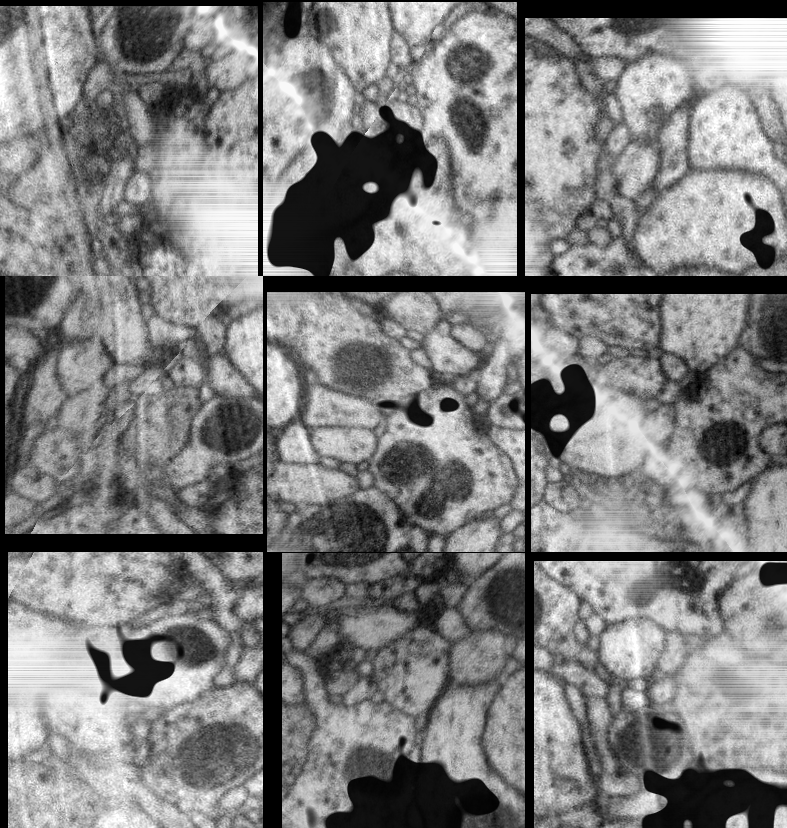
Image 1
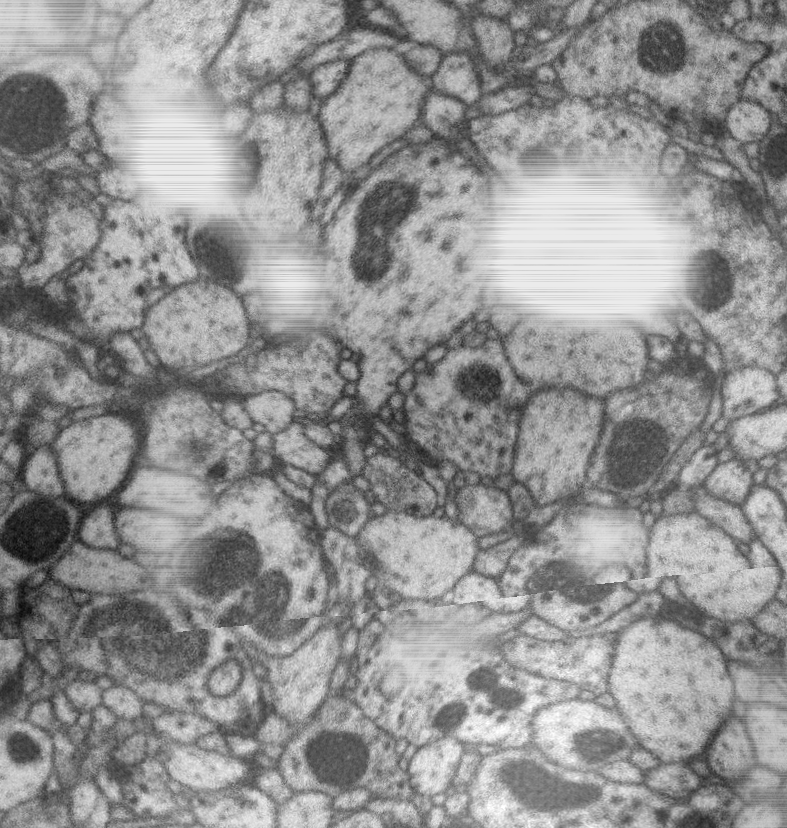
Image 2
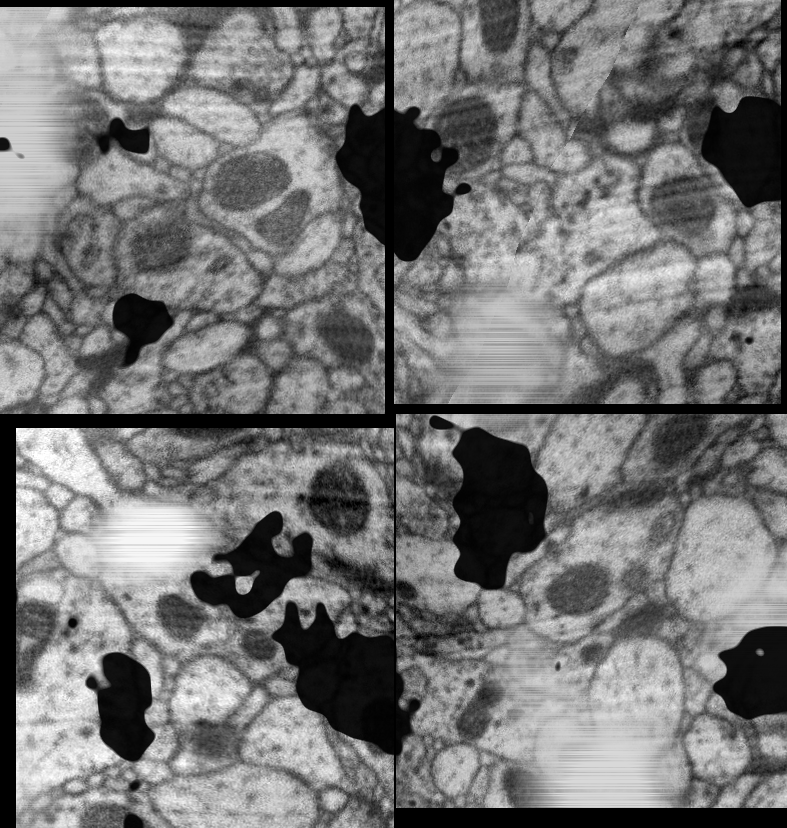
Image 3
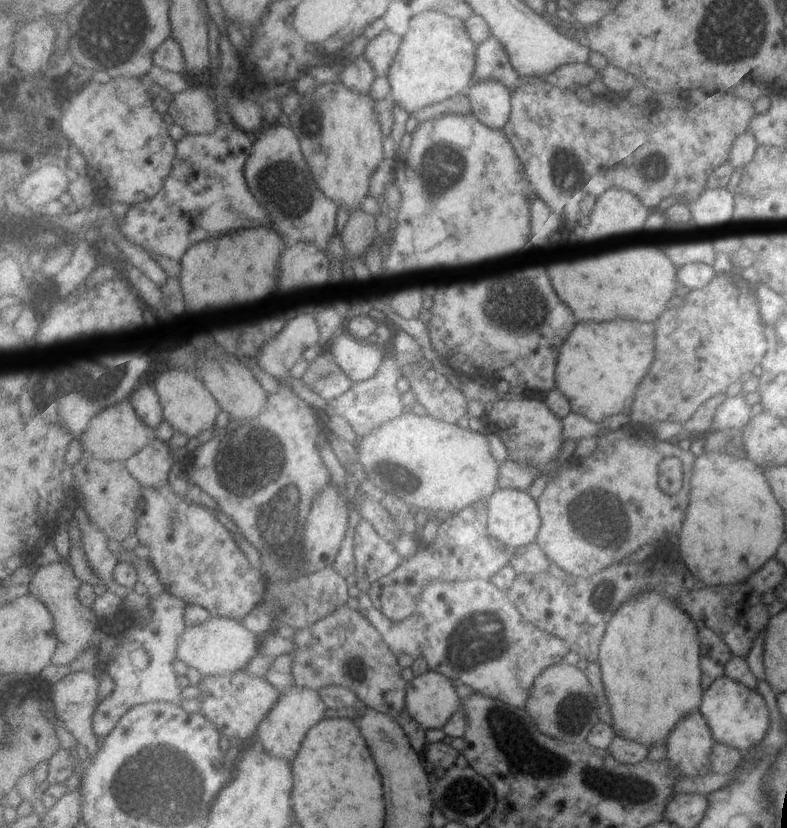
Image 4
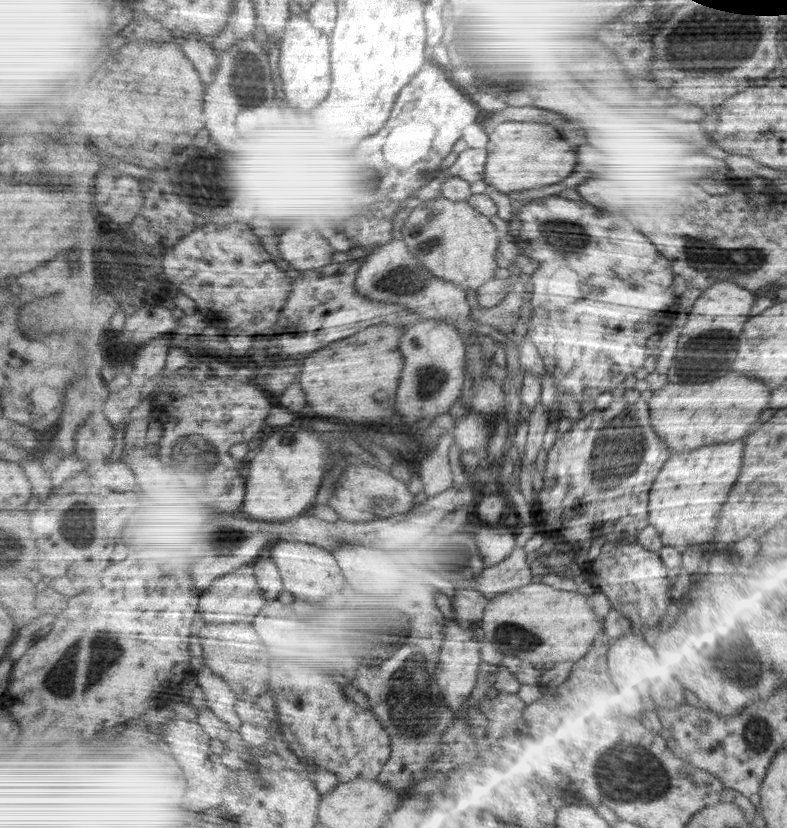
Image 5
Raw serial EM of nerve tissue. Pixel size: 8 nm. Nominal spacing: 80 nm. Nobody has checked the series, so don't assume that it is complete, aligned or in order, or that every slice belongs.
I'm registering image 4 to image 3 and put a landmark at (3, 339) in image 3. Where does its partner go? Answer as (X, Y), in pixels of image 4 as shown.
(11, 588)

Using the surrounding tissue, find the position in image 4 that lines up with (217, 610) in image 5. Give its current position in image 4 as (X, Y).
(95, 446)

